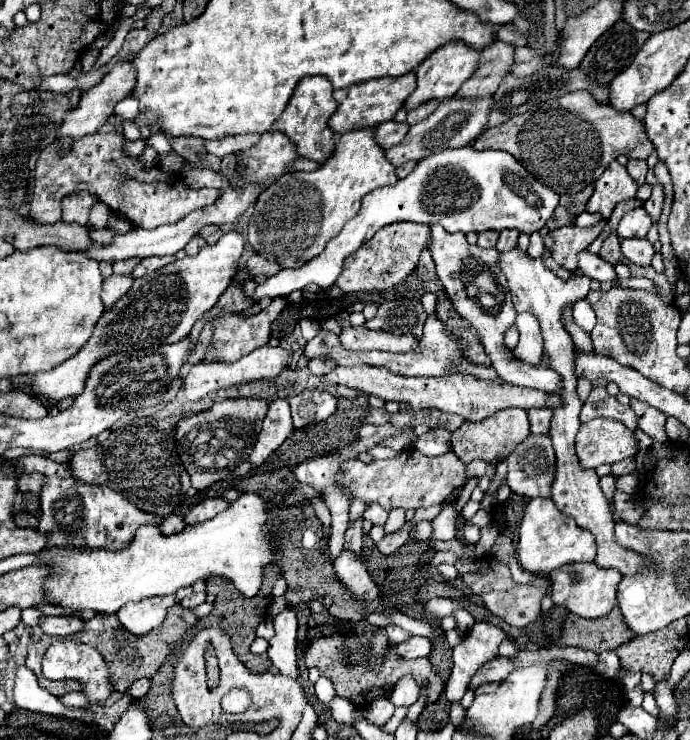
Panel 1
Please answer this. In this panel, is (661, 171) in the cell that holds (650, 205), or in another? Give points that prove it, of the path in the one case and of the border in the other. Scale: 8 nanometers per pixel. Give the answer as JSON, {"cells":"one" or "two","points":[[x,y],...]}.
{"cells":"two","points":[[657,183],[662,184],[662,186],[664,187],[665,196],[662,213],[660,214],[658,221]]}

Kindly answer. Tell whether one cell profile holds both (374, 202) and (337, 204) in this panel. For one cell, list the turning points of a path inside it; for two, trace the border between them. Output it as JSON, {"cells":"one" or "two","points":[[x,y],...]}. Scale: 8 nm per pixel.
{"cells":"two","points":[[328,243],[332,238],[340,234],[346,222],[349,222],[358,214],[366,194],[370,194],[376,188],[394,185],[399,180]]}

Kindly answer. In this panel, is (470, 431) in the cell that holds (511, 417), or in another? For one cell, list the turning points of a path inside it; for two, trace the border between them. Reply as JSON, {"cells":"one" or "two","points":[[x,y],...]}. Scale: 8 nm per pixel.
{"cells":"one","points":[[492,430]]}

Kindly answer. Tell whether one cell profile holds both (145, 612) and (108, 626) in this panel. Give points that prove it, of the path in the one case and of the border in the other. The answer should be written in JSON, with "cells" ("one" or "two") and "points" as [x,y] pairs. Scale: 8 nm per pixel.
{"cells":"two","points":[[116,613],[120,624],[126,630],[129,630],[132,634],[144,635],[163,624],[168,608],[171,608],[176,602]]}

